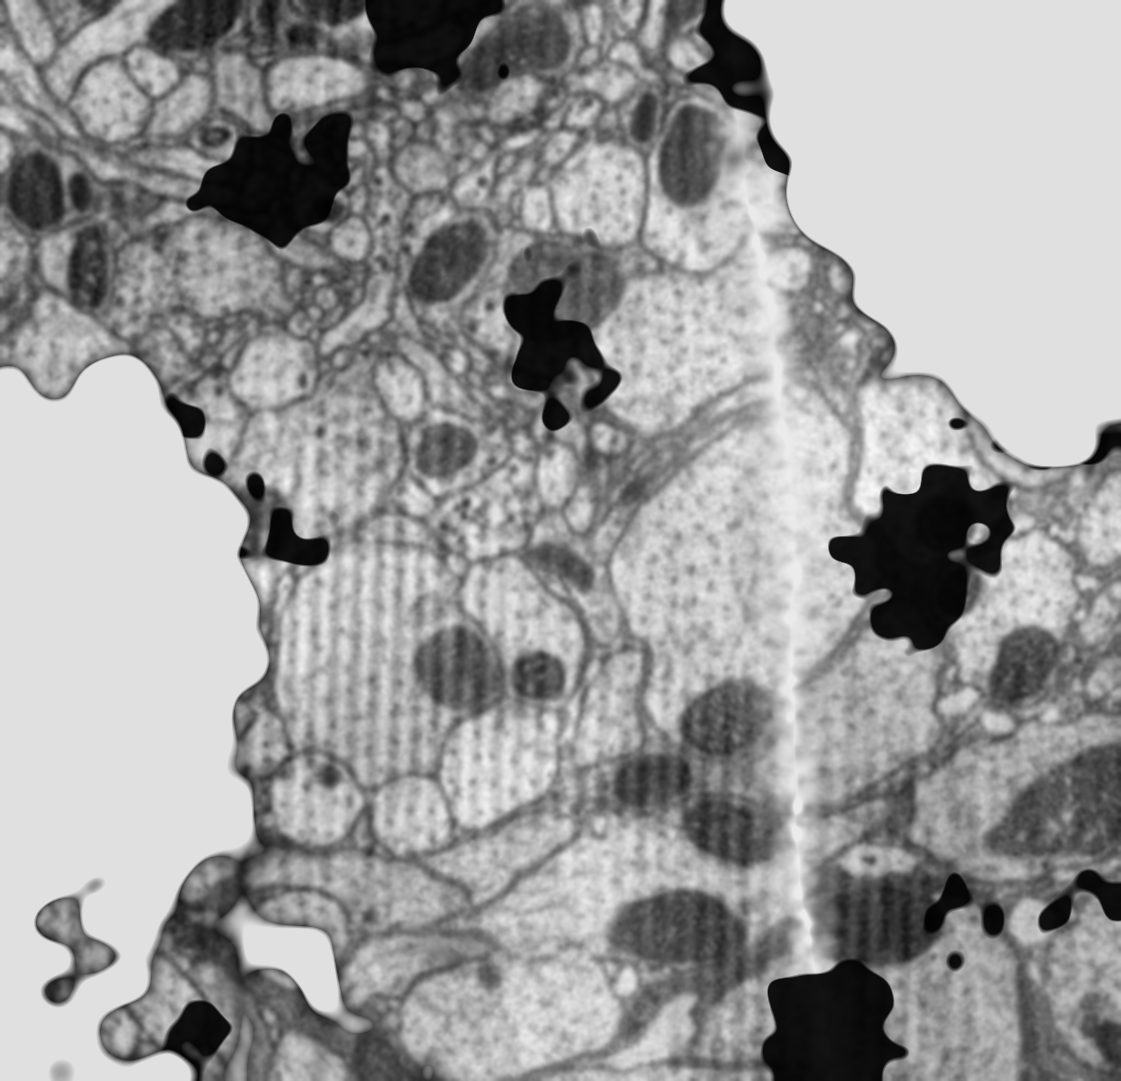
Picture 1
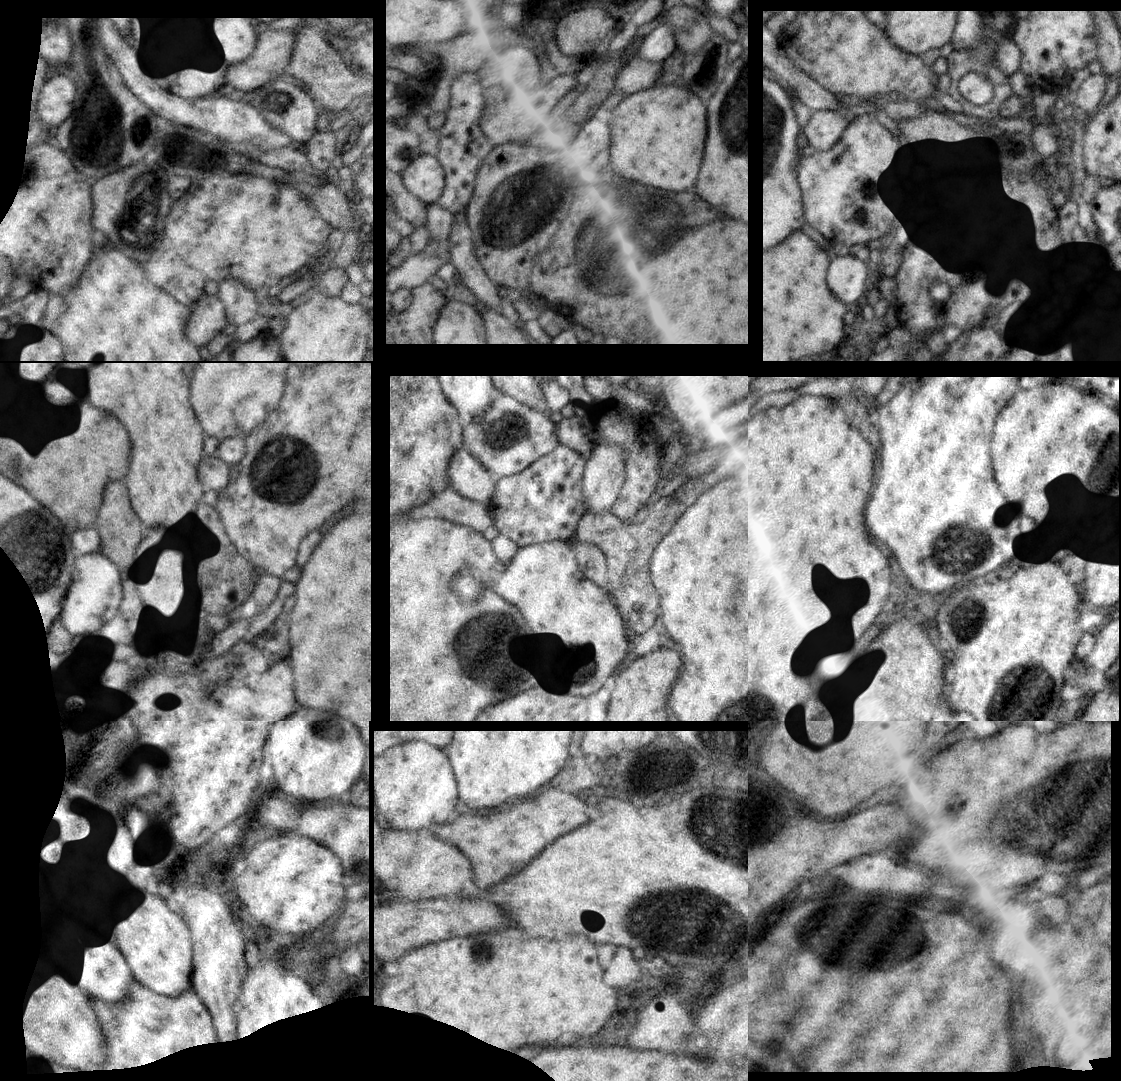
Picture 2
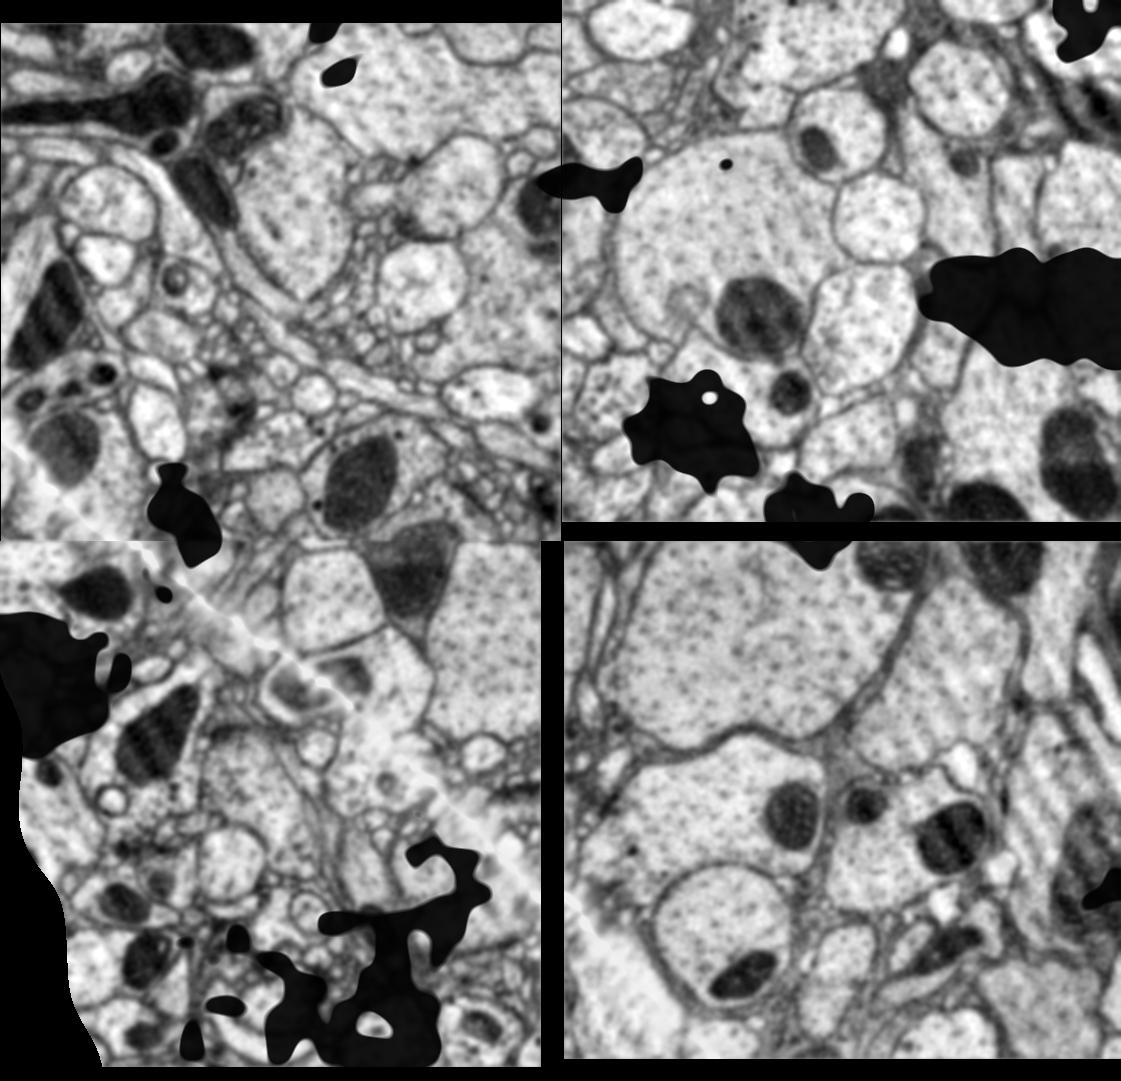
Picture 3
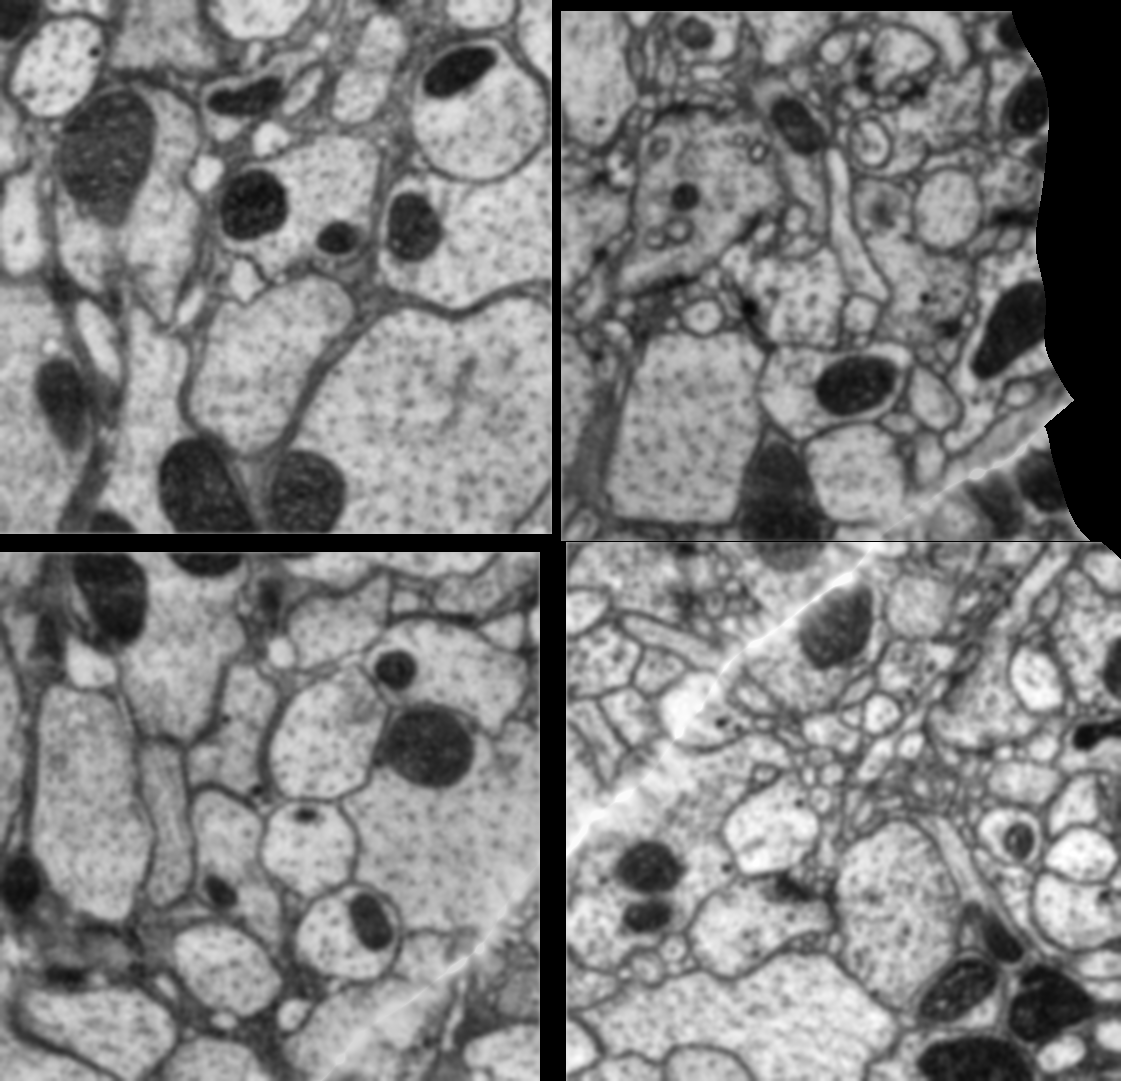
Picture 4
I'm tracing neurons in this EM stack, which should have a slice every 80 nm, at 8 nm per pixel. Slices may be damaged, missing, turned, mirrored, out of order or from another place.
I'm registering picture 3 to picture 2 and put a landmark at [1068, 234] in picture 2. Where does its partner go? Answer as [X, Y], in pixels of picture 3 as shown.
[474, 970]

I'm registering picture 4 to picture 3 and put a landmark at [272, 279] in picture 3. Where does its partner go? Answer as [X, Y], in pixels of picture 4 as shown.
[923, 836]

